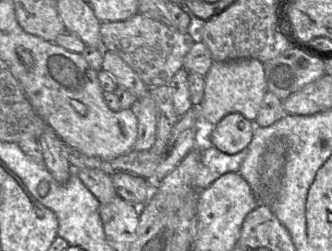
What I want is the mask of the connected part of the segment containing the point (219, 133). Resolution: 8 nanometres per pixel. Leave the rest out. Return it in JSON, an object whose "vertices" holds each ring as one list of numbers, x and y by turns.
{"vertices":[[238,112,224,116,214,125,210,140,212,145,226,154,236,154,250,144,255,123]]}

